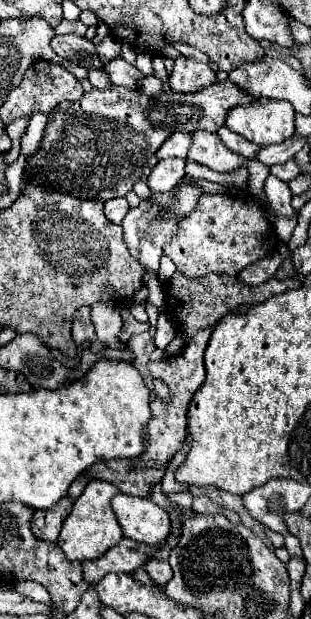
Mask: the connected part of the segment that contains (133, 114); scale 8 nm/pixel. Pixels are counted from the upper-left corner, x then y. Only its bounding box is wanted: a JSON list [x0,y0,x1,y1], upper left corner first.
[21,80,253,202]

